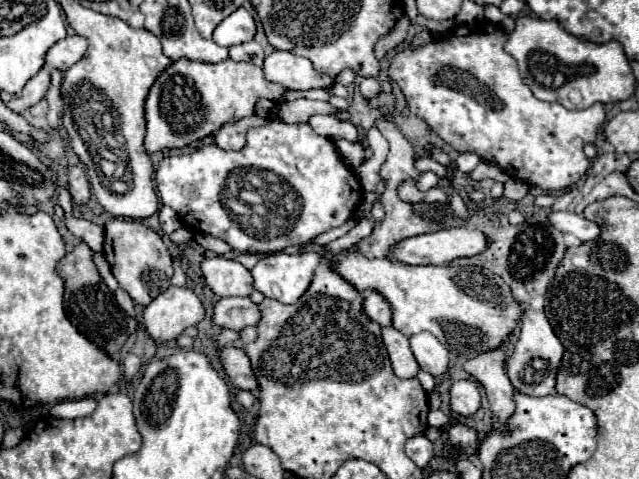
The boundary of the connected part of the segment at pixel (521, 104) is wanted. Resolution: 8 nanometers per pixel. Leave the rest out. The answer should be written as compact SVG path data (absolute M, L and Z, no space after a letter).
M487 24L487 32L461 26L443 42L397 52L393 56L389 78L401 86L409 110L423 118L431 130L435 130L457 152L473 152L483 160L501 166L505 174L515 176L521 182L559 192L573 186L587 172L589 160L583 154L583 146L595 142L597 132L605 122L605 108L597 102L587 110L567 110L559 102L537 100L529 86L521 82L515 58L503 50L507 36L509 32L503 32L495 24Z

